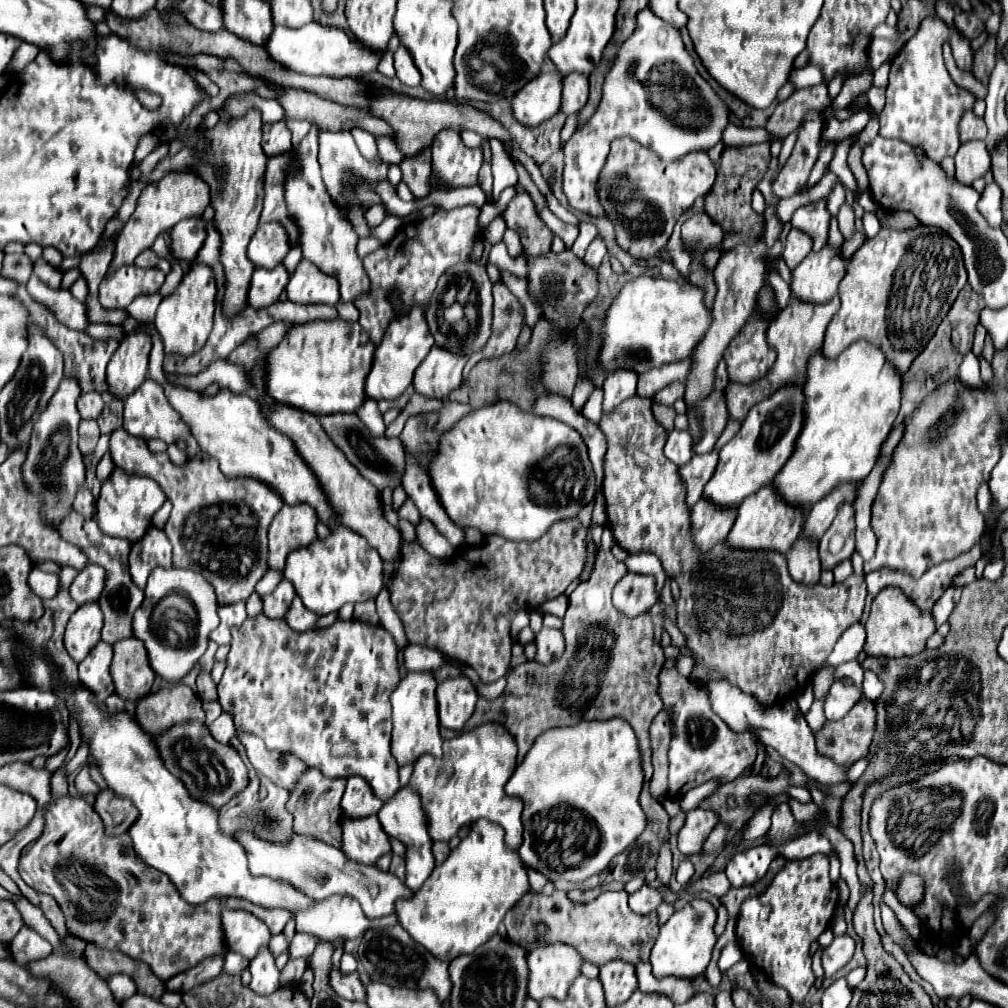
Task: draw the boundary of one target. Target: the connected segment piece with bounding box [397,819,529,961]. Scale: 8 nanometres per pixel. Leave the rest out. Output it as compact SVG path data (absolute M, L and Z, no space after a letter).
M483 819L477 821L469 835L449 853L449 857L433 869L431 877L425 881L425 885L407 901L399 901L397 905L397 917L401 921L401 927L415 937L427 951L431 951L435 957L451 961L459 955L473 953L483 941L489 941L495 933L499 923L503 921L505 913L529 891L529 877L527 867L521 861L519 853L515 849L509 849L503 841L505 833L499 829L499 825Z

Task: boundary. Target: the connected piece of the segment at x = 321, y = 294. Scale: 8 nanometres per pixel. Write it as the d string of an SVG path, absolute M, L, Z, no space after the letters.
M301 259L301 263L293 271L285 291L287 291L289 301L335 305L341 299L339 281L333 275L319 271L317 265L313 265L307 259Z

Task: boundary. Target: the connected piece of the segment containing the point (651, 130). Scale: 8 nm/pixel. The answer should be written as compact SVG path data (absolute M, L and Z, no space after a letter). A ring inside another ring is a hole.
M645 7L637 13L633 35L619 45L613 67L605 77L603 97L597 111L563 147L563 191L569 205L591 217L605 217L605 209L599 201L599 177L607 163L613 139L633 137L655 151L663 161L677 163L691 151L709 151L717 145L729 125L729 115L731 111L725 101L697 73L679 29ZM649 81L653 83L653 89L661 89L661 111L655 107Z

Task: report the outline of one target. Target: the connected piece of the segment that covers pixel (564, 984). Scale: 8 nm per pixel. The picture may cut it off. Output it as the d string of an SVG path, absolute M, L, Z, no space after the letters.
M565 943L537 947L527 955L529 963L529 997L565 999L571 983L581 975L583 957Z

